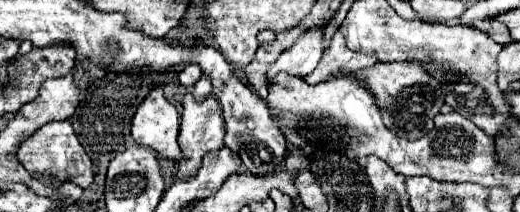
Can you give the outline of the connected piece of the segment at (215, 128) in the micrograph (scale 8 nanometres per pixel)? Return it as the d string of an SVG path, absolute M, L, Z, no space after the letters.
M185 94L183 100L183 116L181 116L181 132L179 132L179 148L181 158L177 162L175 180L193 178L201 166L201 160L205 154L221 150L223 148L223 118L221 118L221 106L217 106L217 100L213 96L207 96L203 102L195 102L191 94Z

